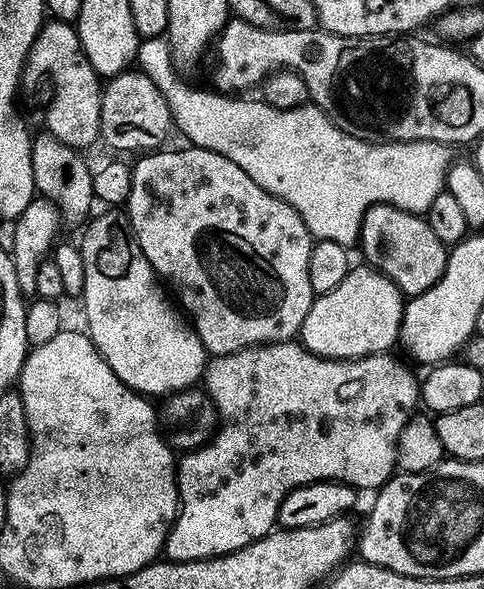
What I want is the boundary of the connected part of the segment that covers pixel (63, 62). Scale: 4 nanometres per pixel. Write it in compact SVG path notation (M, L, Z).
M50 19L41 25L39 34L29 51L28 67L46 68L49 71L54 100L44 109L44 127L59 142L78 150L98 143L101 135L102 81L91 66L87 54L81 49L77 29L72 23Z

